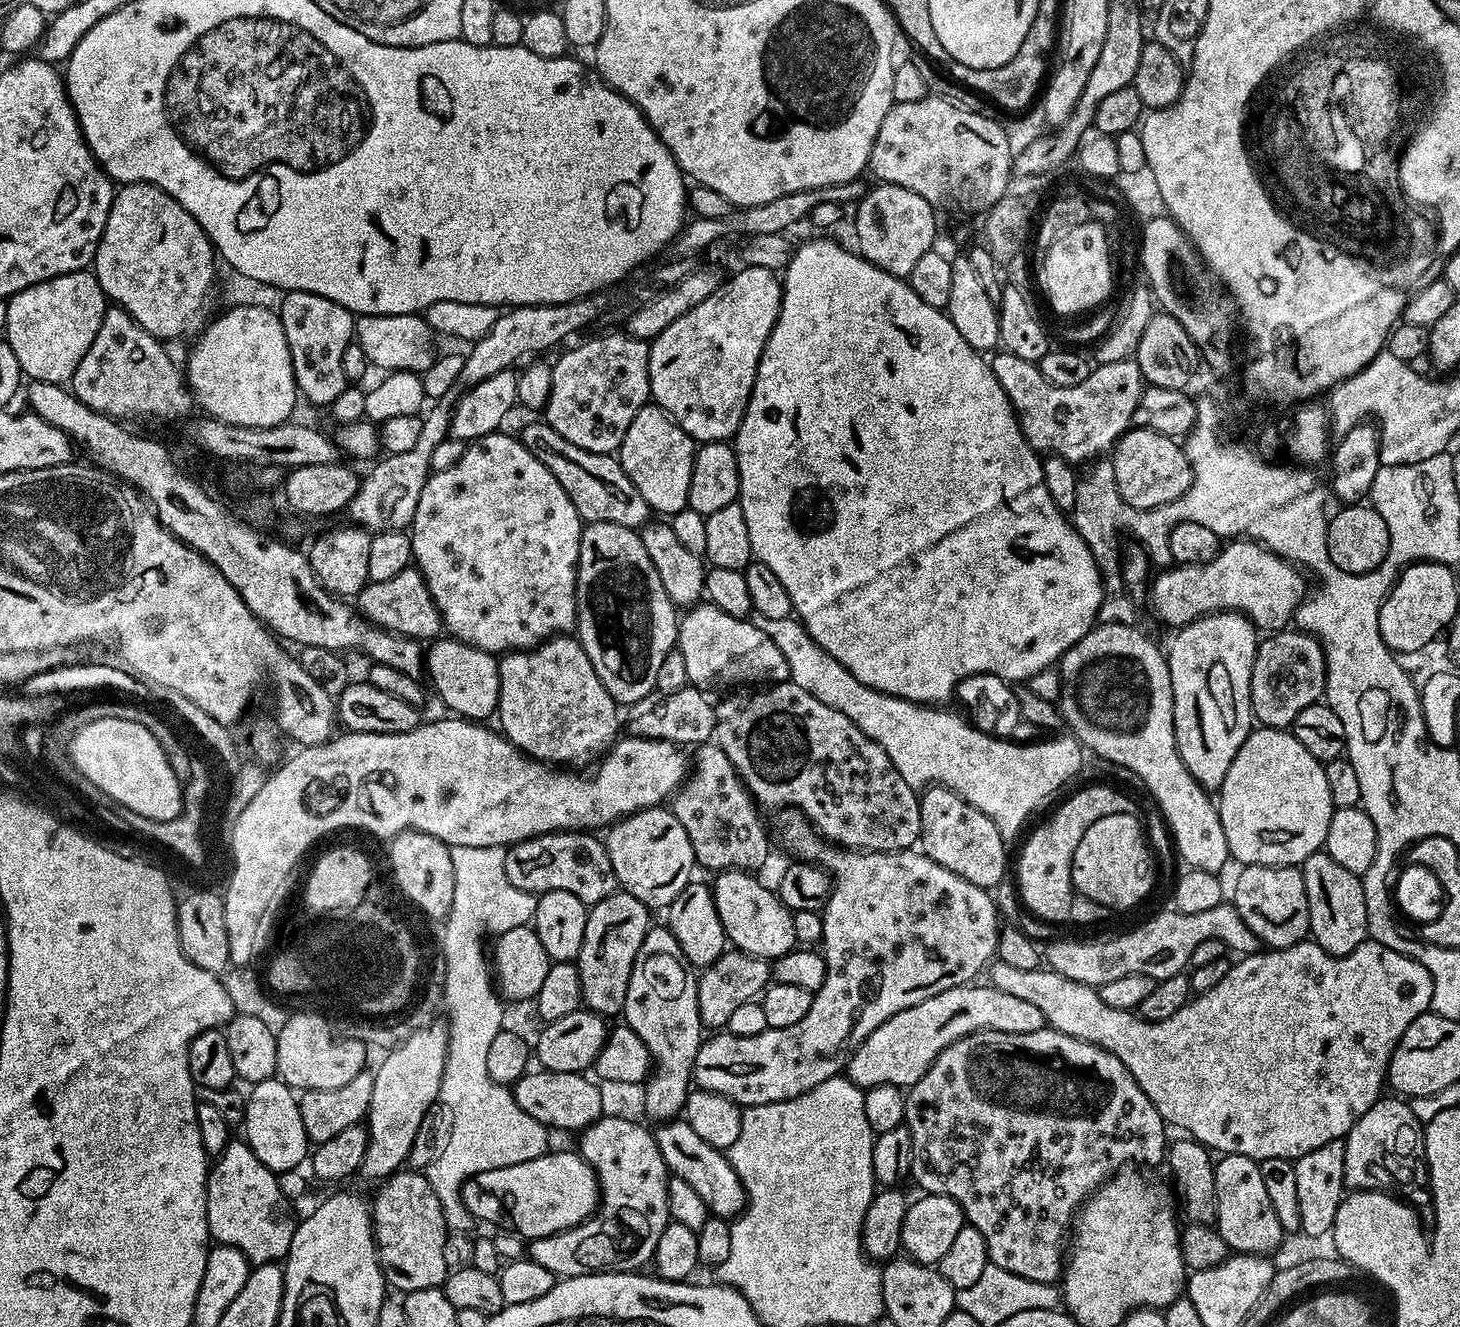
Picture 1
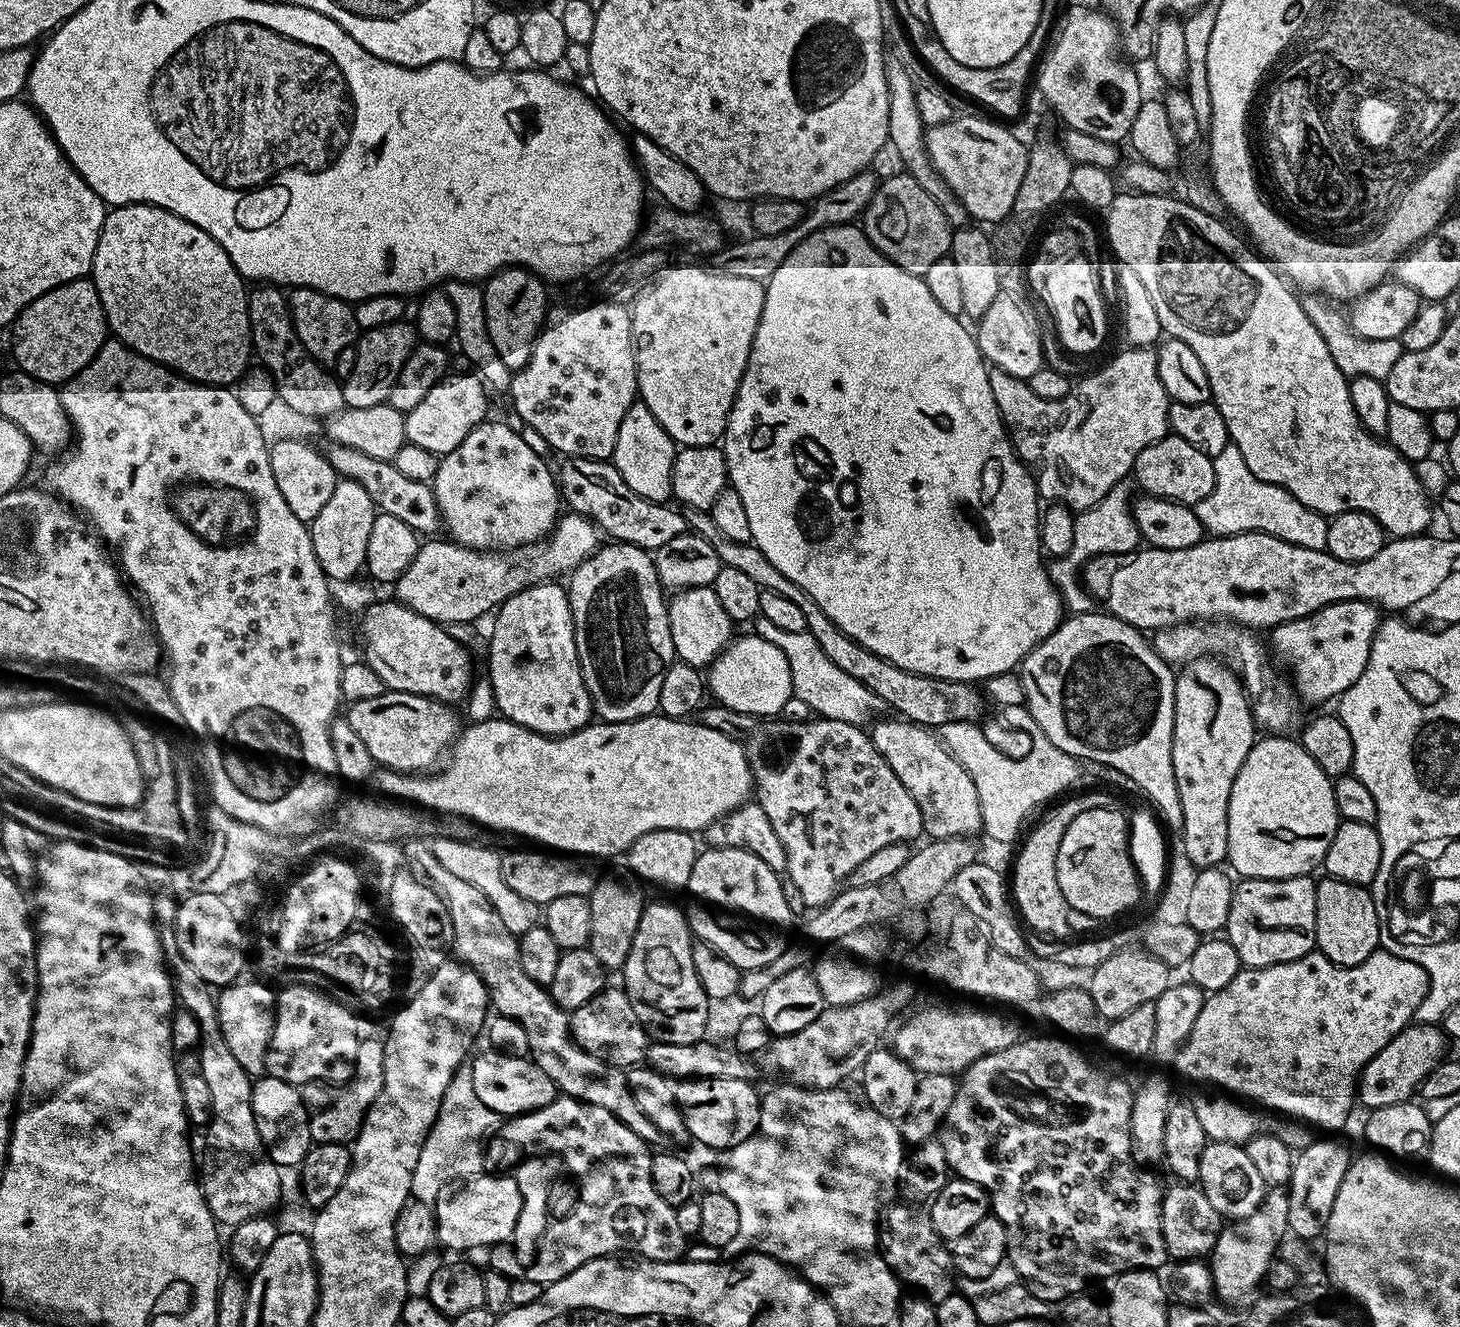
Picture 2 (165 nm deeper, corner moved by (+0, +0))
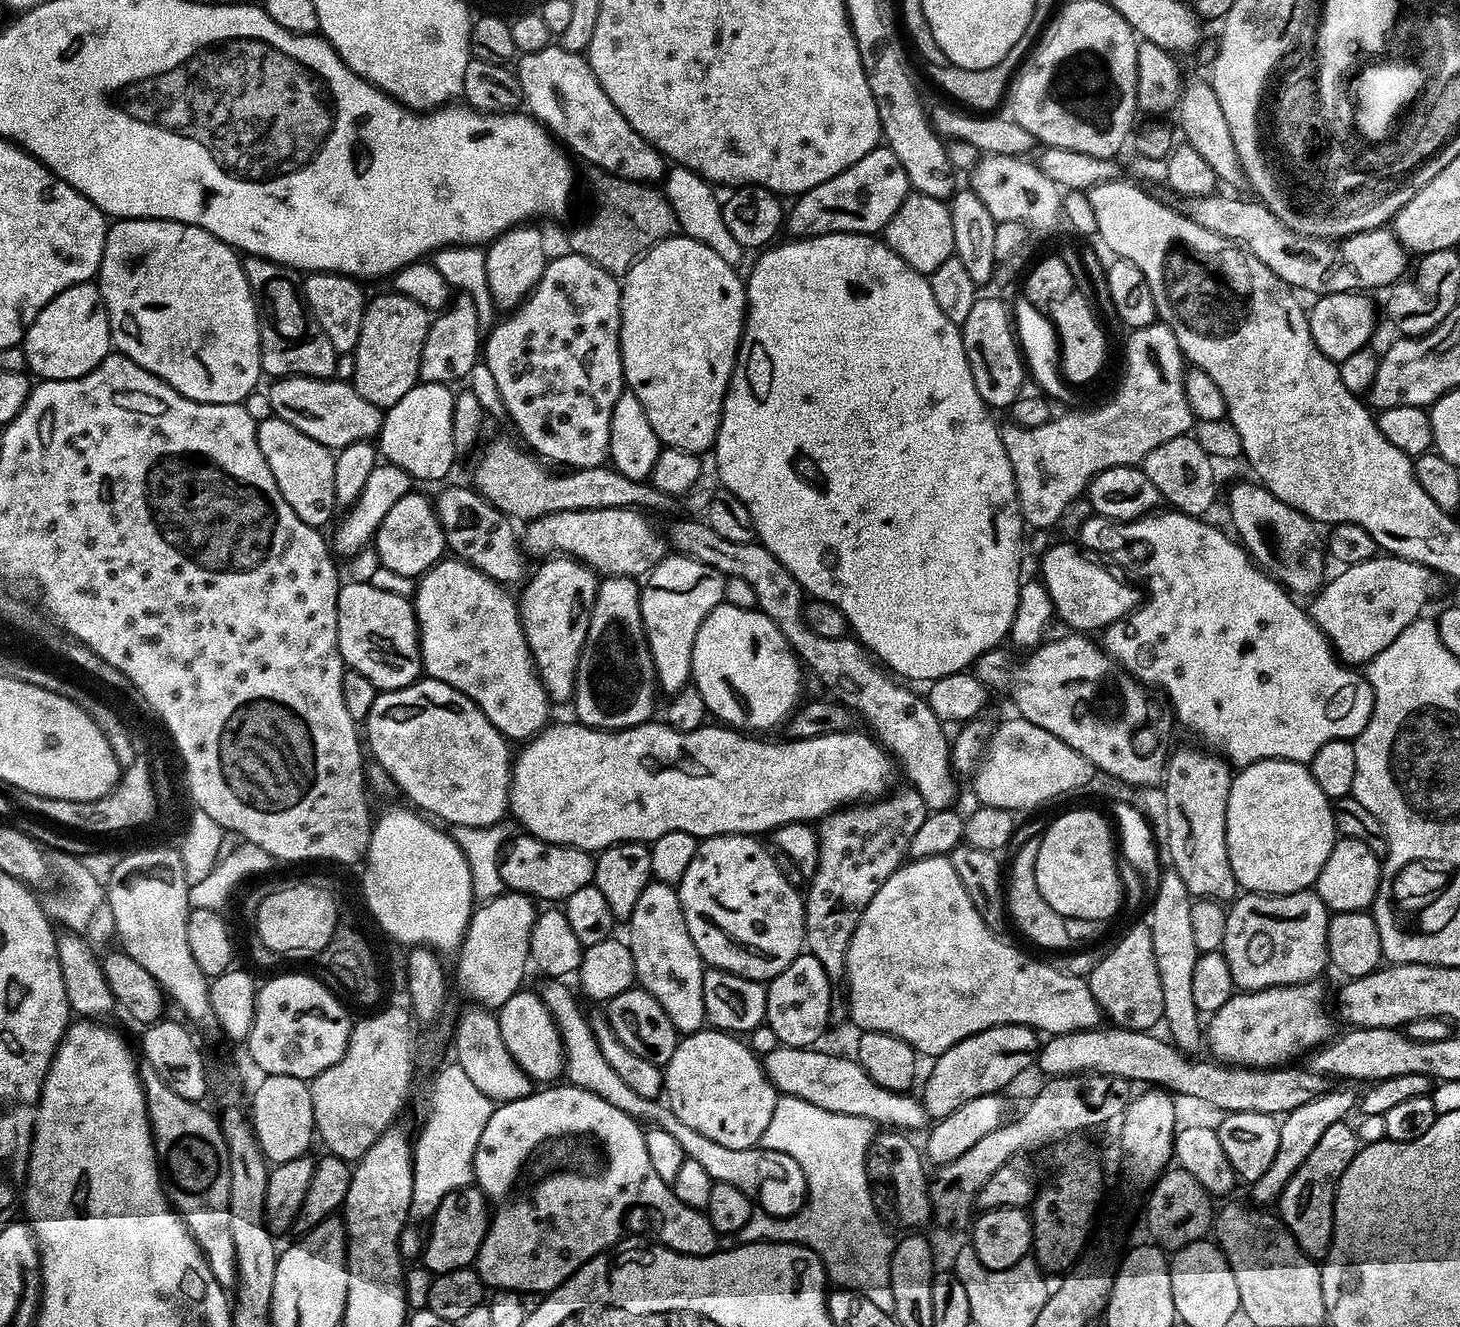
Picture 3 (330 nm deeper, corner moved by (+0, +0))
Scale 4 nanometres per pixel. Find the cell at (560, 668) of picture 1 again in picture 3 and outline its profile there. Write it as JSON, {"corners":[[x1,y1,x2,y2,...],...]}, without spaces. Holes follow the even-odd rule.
{"corners":[[563,554,553,555,541,564,523,585,524,593,519,593,520,621,549,701,571,701,576,691,576,667,596,601,598,576,583,560]]}

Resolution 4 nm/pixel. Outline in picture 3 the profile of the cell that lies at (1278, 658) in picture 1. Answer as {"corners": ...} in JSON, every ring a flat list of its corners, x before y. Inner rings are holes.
{"corners":[[1377,554,1366,562,1347,565,1311,597,1312,621,1323,631,1333,652,1349,666,1364,666,1373,660,1406,626,1421,619,1424,603,1440,588,1441,577,1417,560]]}

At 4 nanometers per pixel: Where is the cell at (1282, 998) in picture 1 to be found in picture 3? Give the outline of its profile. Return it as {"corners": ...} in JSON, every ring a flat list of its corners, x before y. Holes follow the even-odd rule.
{"corners":[[1320,982,1274,986,1257,992,1237,991,1206,1024,1206,1048,1217,1061,1246,1068,1287,1065,1299,1052,1311,1053,1334,1035,1333,1013,1324,1005]]}

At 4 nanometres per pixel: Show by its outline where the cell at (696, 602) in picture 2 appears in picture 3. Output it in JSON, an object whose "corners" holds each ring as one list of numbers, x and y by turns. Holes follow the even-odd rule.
{"corners":[[723,603,710,610,702,626,698,626,691,683,721,725,736,730,776,728,780,723,781,727,801,703,804,676,805,669,792,643,765,612]]}

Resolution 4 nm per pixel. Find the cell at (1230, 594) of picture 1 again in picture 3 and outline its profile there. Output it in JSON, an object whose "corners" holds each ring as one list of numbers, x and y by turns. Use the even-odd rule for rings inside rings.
{"corners":[[1075,543,1073,544,1056,544,1053,548,1046,549,1044,557,1040,560,1038,576,1043,580,1054,602,1056,616,1064,619,1072,627,1069,629,1080,634,1092,634,1095,633,1095,628,1103,630,1115,620,1129,616,1140,603,1142,592,1126,577,1111,572,1106,565,1099,564,1104,562,1085,554]]}

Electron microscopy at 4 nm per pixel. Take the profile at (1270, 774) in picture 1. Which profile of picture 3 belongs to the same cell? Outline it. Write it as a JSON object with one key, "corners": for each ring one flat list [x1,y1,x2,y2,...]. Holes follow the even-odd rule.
{"corners":[[1260,760,1239,769,1233,775,1226,802,1226,846,1237,885,1250,892,1266,894,1311,889,1338,839,1332,805,1322,786,1314,782,1311,767,1293,760]]}

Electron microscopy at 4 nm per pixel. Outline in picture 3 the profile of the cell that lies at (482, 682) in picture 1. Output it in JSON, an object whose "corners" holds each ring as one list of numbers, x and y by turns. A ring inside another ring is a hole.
{"corners":[[341,583,338,594,338,646,340,656,351,671,366,674,380,692,393,692,416,683,422,676,420,628,416,624,413,601,376,584]]}

